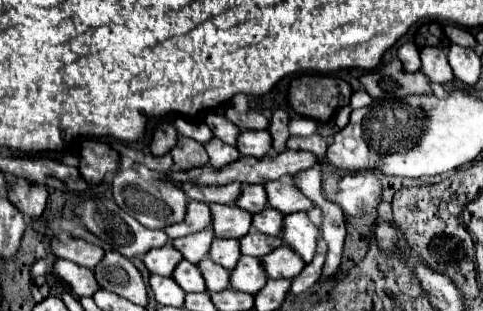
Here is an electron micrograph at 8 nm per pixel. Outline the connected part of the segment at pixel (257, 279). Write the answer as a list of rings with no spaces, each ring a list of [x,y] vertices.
[[[241,257],[235,265],[235,269],[229,273],[229,285],[231,289],[245,291],[245,293],[257,293],[261,285],[265,285],[265,275],[261,273],[259,259],[255,257]]]

